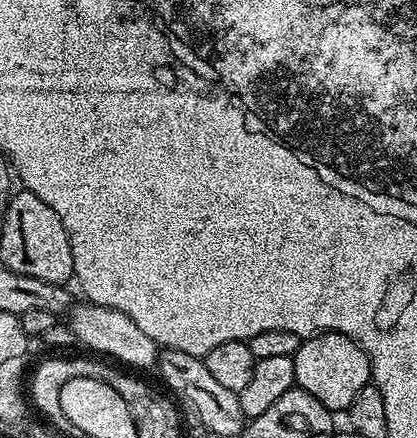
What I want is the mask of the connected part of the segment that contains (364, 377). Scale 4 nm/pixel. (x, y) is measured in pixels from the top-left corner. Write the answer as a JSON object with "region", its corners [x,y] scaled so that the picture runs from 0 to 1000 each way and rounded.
{"region":[[[767,758],[758,767],[731,769],[703,817],[707,879],[748,900],[748,909],[796,945],[827,943],[844,927],[854,900],[890,874],[887,820],[875,799],[813,758]]]}

